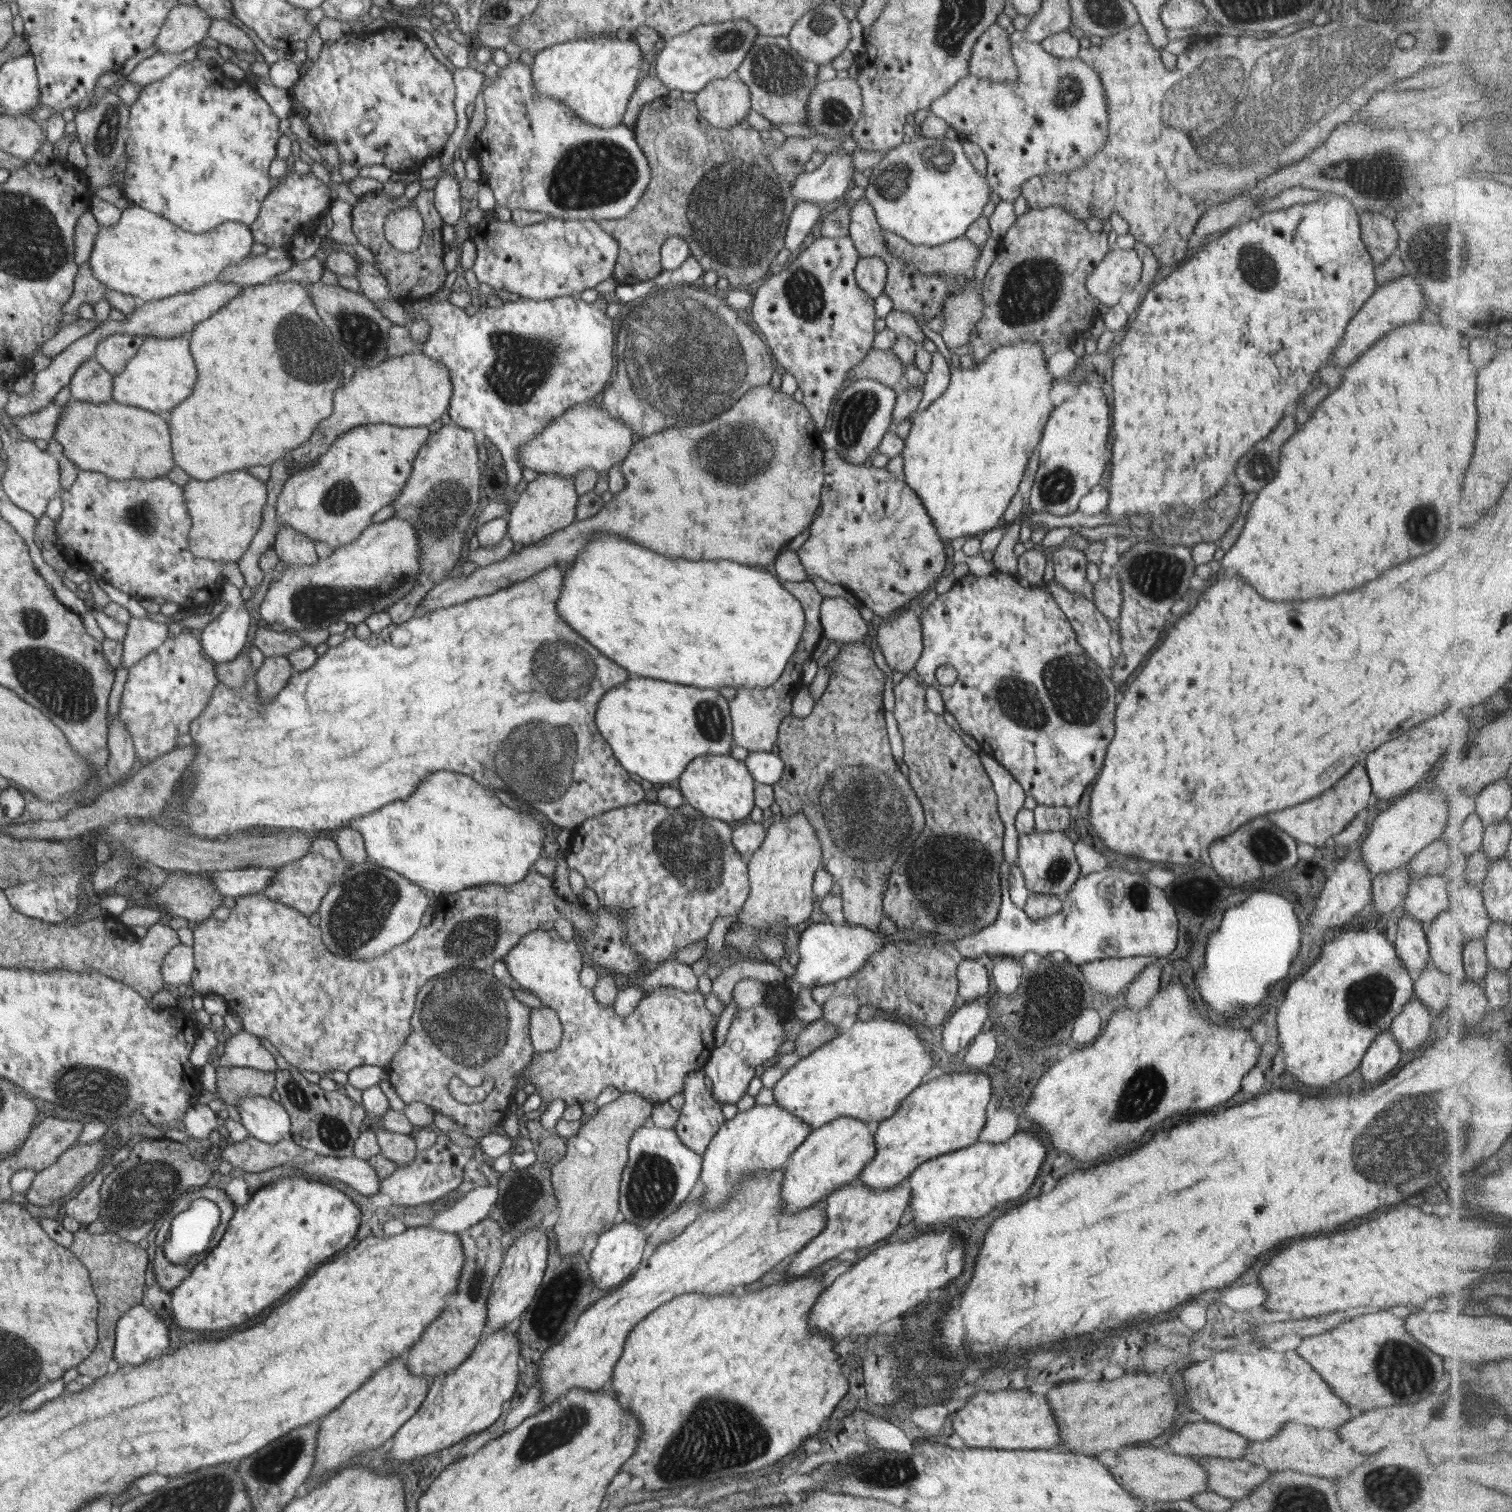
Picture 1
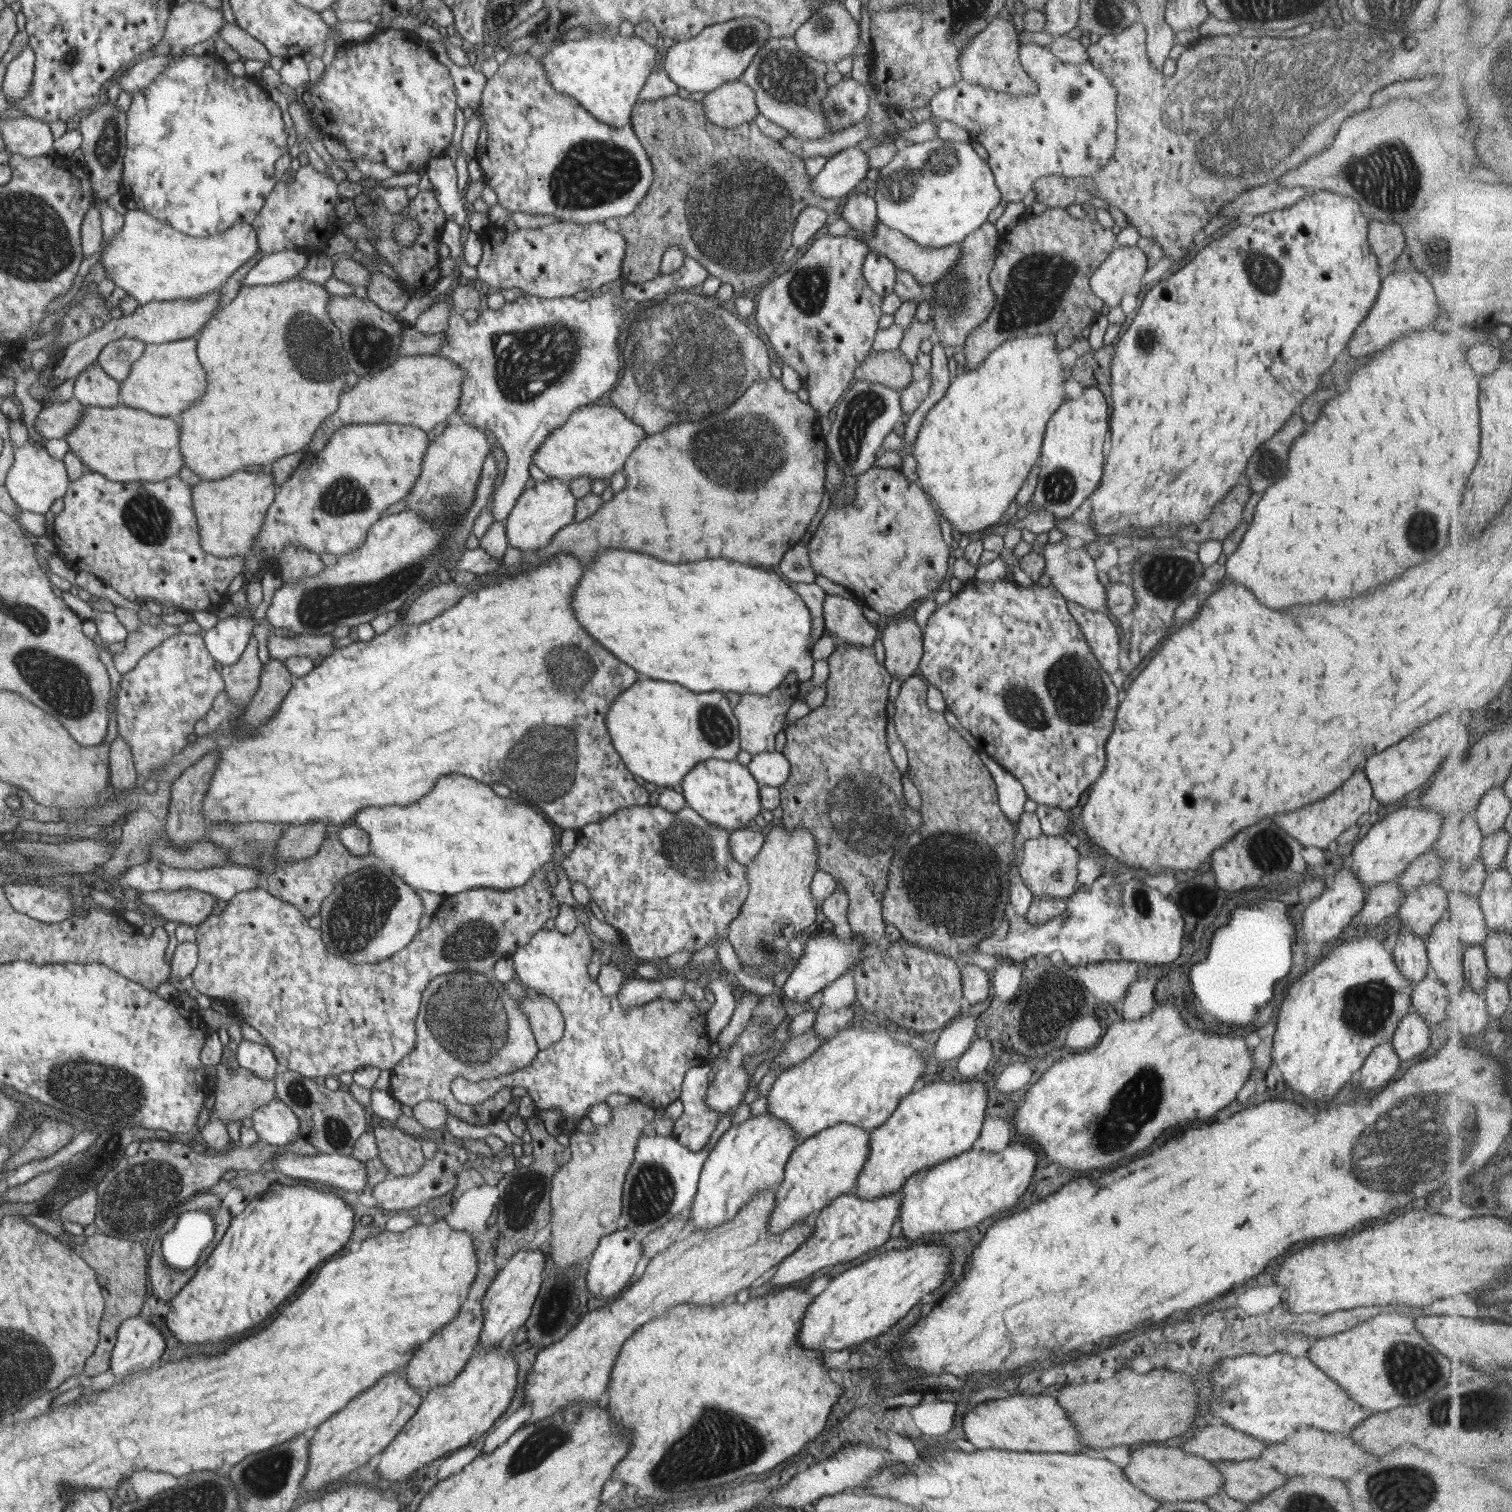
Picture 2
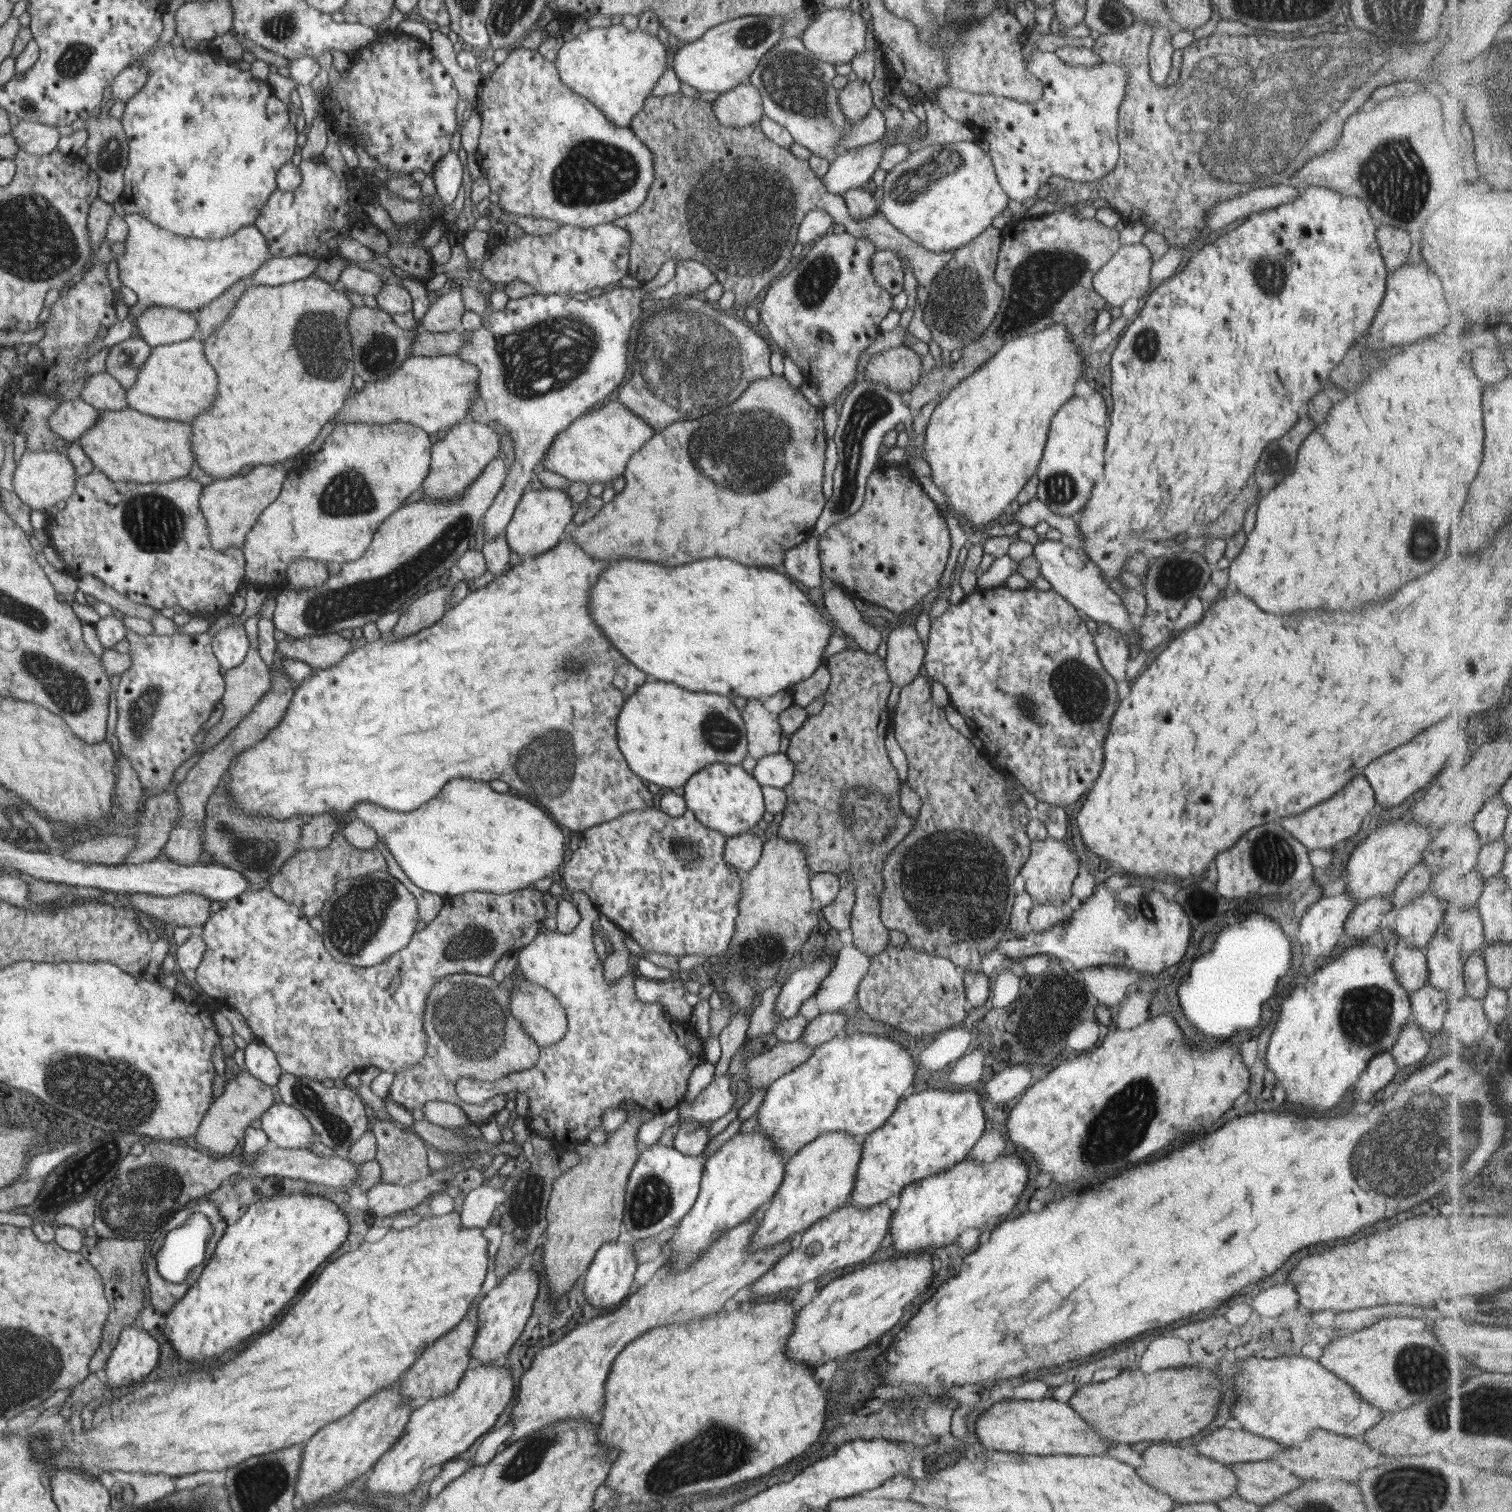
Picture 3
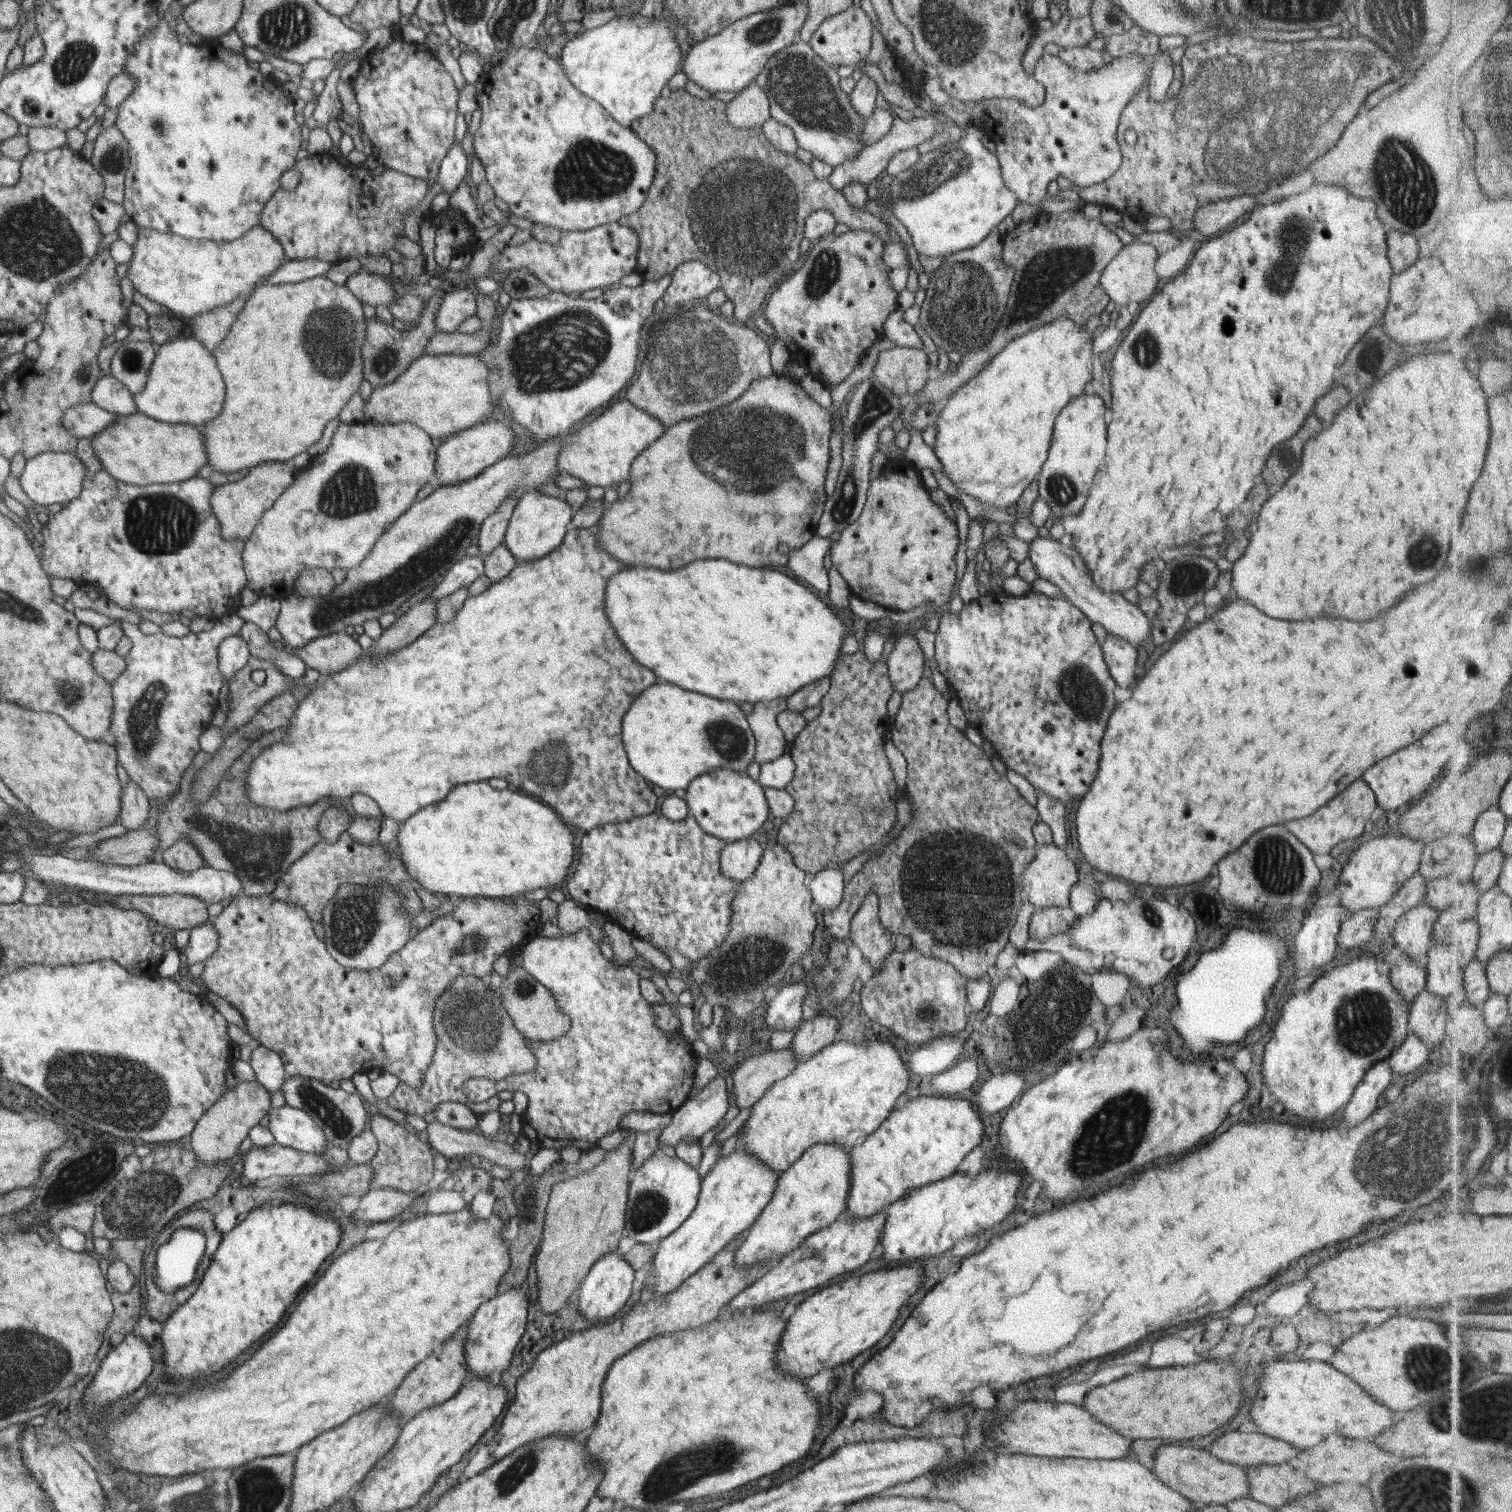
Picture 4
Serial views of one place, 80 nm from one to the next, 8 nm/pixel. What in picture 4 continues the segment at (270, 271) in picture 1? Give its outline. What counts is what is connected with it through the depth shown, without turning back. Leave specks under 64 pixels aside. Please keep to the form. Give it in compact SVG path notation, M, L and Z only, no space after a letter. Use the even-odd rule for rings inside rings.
M290 259L284 263L284 265L280 266L280 269L277 269L275 273L270 275L270 279L264 281L264 284L298 283L316 276L325 276L332 268L332 265L330 262L317 259L305 259L300 261Z

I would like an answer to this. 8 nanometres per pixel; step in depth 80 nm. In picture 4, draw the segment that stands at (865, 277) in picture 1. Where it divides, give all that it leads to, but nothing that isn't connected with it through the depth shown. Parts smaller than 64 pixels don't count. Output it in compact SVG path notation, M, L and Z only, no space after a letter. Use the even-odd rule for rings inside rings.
M901 241L886 245L882 253L882 262L888 270L888 282L890 286L899 293L906 289L908 275L910 274L910 265L908 265L908 248Z

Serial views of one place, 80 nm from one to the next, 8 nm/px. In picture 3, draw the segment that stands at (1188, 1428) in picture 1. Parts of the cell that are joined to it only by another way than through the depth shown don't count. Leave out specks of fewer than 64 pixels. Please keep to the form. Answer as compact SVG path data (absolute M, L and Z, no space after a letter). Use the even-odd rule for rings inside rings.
M1220 1427L1214 1434L1206 1436L1198 1446L1198 1452L1225 1465L1270 1461L1271 1458L1285 1450L1279 1442L1270 1440L1247 1431Z

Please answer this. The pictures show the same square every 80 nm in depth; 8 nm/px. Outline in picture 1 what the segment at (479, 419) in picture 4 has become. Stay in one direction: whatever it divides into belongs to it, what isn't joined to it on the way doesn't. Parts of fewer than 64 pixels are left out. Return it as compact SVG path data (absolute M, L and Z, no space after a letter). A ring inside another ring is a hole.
M414 352L404 354L398 357L392 357L385 360L380 366L374 368L356 368L352 380L342 387L336 389L334 396L334 412L330 418L320 422L320 428L316 428L304 444L292 450L288 458L289 465L293 474L304 467L310 467L310 464L316 464L323 454L327 453L331 444L340 438L342 433L362 425L375 425L376 423L391 423L394 426L430 426L436 420L442 418L451 406L453 398L451 372L447 366L436 359L430 358L423 352Z

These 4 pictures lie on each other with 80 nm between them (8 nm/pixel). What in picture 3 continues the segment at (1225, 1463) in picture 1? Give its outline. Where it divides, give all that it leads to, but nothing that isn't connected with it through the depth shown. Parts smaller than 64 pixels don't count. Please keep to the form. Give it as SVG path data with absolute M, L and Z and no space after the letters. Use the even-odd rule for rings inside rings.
M1272 1460L1238 1462L1228 1466L1236 1476L1235 1495L1261 1508L1296 1490L1302 1484L1298 1477Z

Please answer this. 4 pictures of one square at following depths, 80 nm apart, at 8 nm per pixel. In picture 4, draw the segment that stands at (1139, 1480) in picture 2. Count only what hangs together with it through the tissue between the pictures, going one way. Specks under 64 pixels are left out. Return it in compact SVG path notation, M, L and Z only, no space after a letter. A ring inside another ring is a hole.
M1182 1443L1162 1445L1152 1452L1155 1455L1153 1473L1196 1506L1226 1505L1236 1498L1249 1496L1249 1478L1245 1467L1223 1461L1207 1450L1184 1447Z

